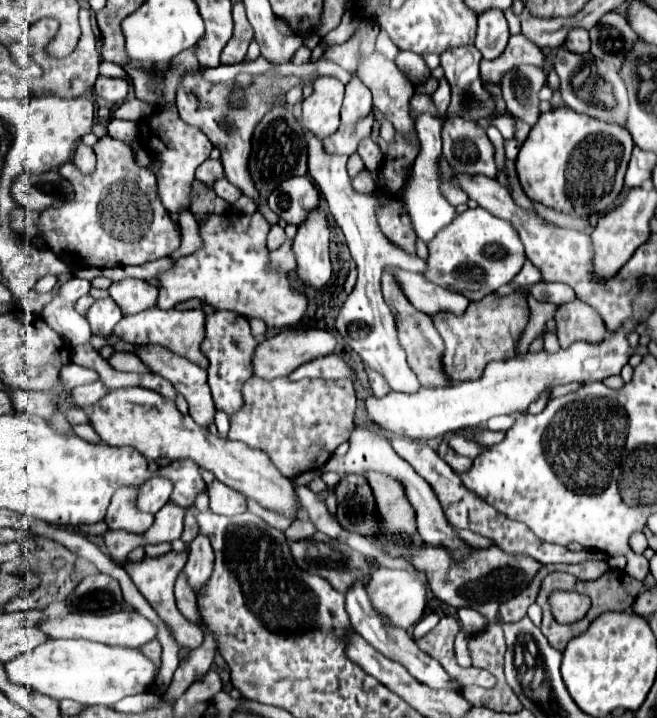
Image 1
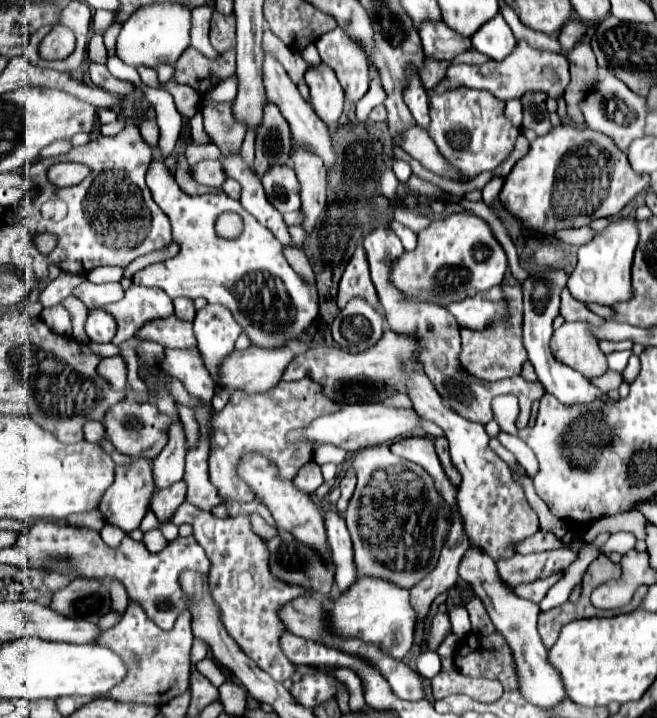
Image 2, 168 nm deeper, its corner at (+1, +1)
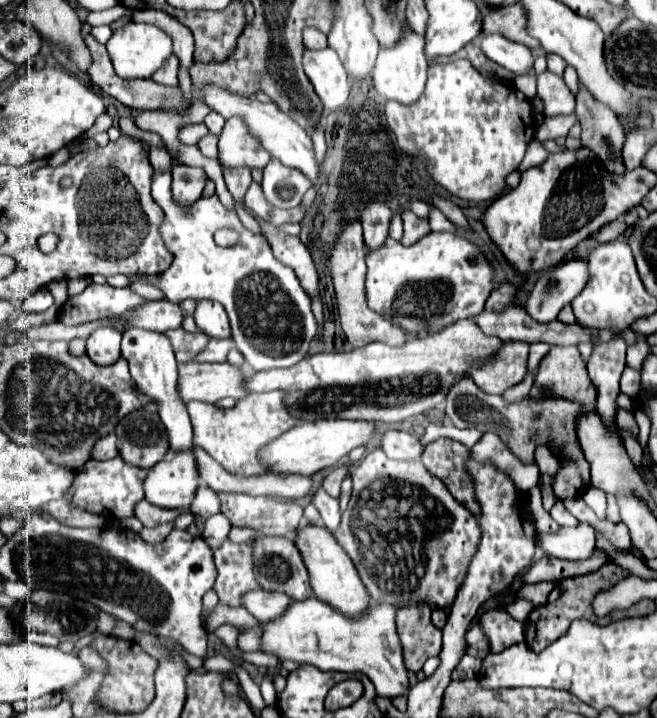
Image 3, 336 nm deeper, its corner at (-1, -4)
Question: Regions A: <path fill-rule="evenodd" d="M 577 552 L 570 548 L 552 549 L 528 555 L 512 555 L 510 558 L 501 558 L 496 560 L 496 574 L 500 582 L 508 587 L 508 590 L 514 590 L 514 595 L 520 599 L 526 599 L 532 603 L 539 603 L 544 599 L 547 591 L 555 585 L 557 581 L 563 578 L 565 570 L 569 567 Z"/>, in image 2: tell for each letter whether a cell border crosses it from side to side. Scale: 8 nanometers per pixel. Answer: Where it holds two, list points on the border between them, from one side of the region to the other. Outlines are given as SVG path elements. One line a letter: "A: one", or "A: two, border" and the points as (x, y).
A: two, border (564, 570), (559, 569), (544, 578), (522, 583), (513, 589)

